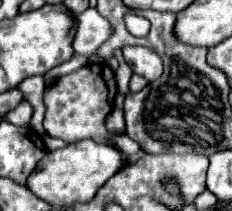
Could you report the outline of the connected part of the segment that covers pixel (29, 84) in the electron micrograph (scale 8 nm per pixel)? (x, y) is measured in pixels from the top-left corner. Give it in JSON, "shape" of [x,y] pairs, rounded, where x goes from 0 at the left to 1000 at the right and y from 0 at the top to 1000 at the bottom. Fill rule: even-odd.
{"shape":[[[155,355],[155,365],[129,365],[129,374],[103,374],[95,403],[78,403],[78,422],[103,441],[103,469],[138,498],[147,536],[138,536],[138,573],[129,573],[129,602],[172,640],[190,649],[190,602],[181,602],[181,564],[190,564],[190,479],[181,479],[181,450],[190,450],[190,355]]]}

